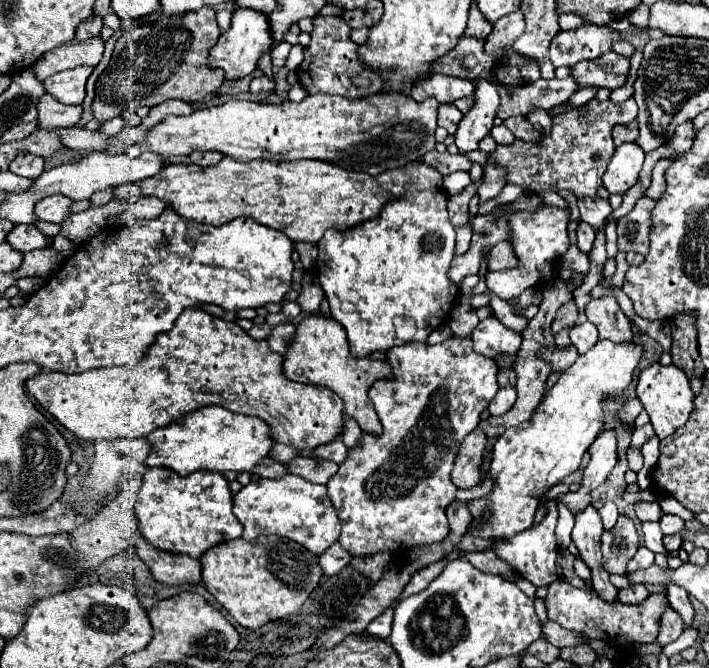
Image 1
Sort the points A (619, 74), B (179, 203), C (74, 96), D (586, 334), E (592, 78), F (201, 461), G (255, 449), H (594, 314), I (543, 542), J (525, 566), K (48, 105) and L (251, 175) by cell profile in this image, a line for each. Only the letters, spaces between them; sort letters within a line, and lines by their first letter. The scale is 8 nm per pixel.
A E
B L
C
D
F G
H
I J
K

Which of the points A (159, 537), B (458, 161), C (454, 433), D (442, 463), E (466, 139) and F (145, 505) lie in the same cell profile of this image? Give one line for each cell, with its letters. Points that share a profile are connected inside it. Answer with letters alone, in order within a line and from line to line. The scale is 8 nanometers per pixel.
A F
B
C D
E

